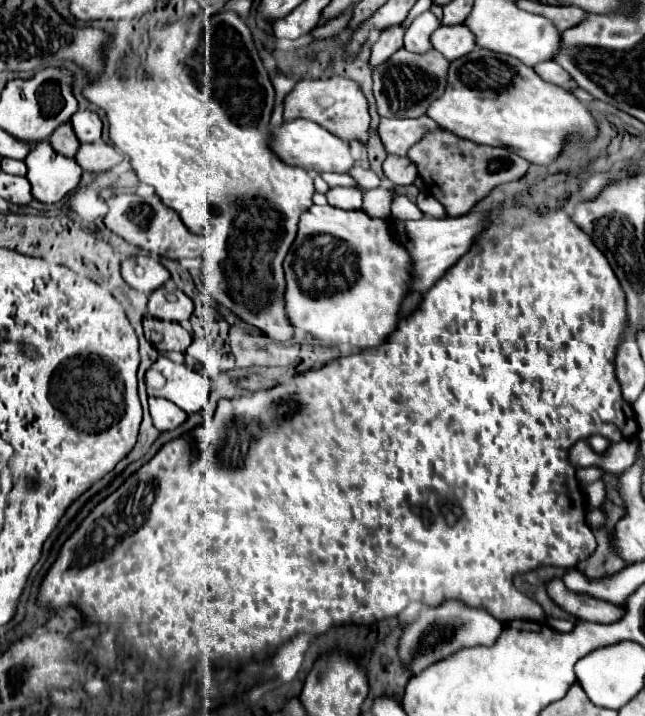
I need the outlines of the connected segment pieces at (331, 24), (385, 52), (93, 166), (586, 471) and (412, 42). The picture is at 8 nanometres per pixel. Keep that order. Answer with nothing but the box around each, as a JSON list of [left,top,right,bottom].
[[311,10,353,40],[371,26,405,68],[75,140,123,174],[577,468,603,486],[405,10,439,54]]

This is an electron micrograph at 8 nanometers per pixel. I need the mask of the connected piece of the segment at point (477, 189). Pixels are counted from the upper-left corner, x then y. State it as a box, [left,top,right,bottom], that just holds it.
[407,130,529,216]

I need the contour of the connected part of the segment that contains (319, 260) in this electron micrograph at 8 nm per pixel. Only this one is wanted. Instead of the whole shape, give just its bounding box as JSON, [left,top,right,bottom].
[285,206,413,348]

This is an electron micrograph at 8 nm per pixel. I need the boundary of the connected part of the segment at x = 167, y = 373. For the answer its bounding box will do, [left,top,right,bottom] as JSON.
[149,356,209,414]

